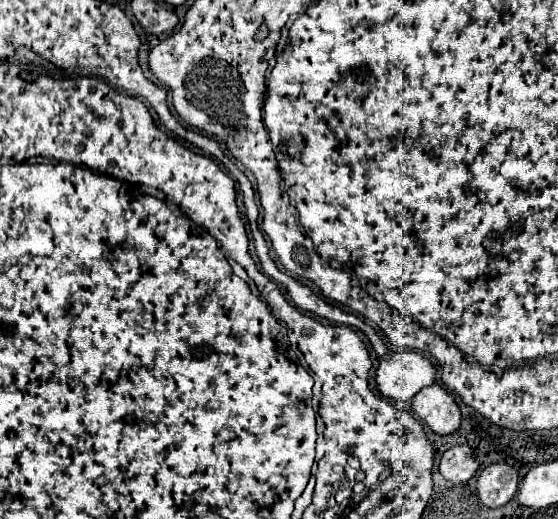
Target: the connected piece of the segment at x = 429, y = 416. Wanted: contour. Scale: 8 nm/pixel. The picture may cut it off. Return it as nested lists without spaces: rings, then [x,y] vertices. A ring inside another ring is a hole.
[[[438,384],[422,388],[412,398],[412,412],[436,434],[452,434],[460,426],[460,410],[454,396]]]

